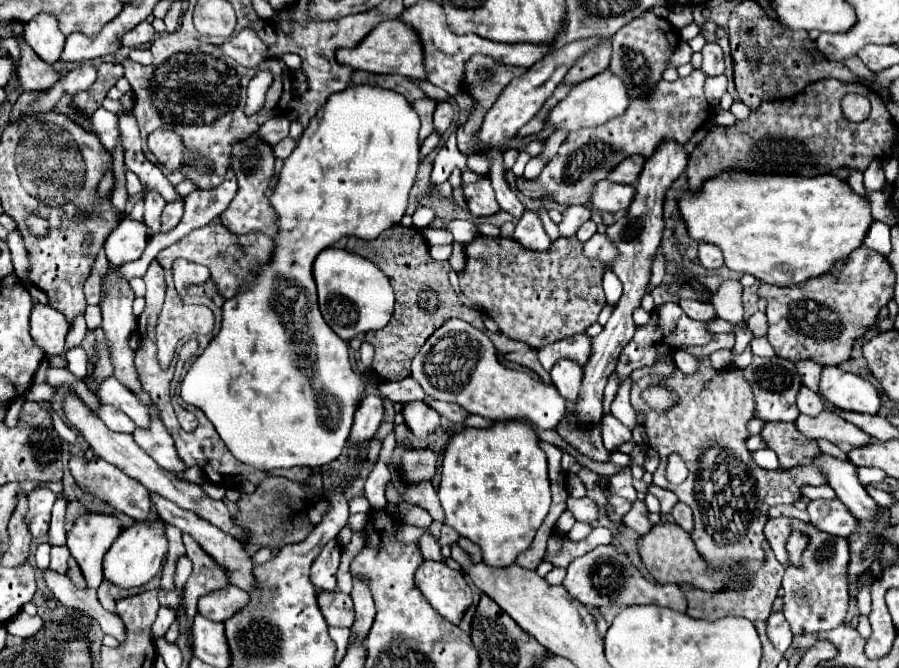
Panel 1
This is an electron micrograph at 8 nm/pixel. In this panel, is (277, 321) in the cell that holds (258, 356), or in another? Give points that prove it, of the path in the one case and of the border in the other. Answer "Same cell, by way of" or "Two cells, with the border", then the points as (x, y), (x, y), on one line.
Same cell, by way of (263, 337)

